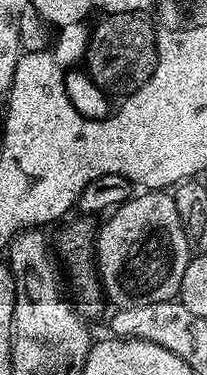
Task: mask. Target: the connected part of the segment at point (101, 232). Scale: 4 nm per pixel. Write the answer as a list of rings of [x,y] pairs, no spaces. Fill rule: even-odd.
[[[164,190],[141,191],[115,209],[105,220],[108,221],[99,225],[96,234],[96,270],[100,273],[105,297],[111,303],[113,300],[116,308],[146,306],[150,302],[173,299],[180,291],[182,274],[186,274],[190,259],[186,234],[182,230],[182,218],[178,218],[175,195]]]

